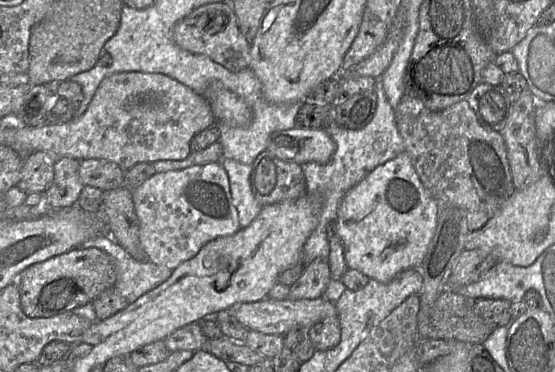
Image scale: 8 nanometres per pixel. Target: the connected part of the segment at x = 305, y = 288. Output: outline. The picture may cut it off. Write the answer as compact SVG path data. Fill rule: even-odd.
M316 258L306 264L301 276L290 286L287 299L316 299L322 297L331 280L327 259Z

